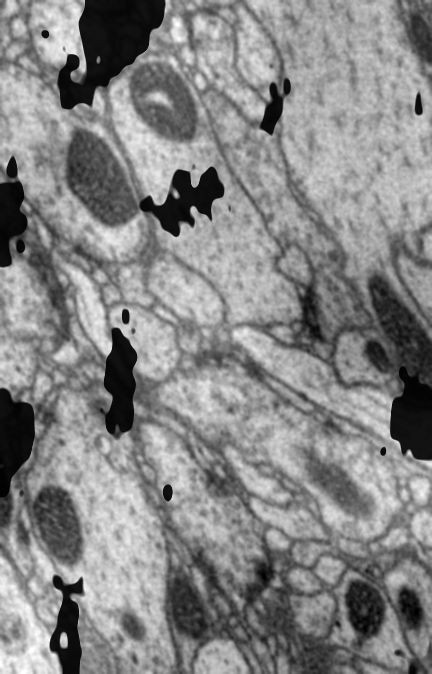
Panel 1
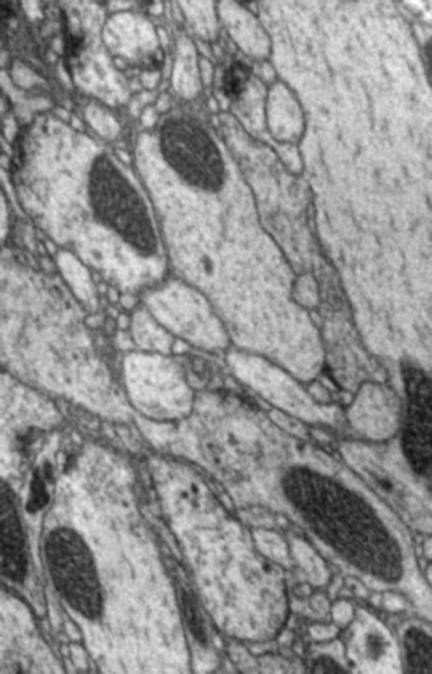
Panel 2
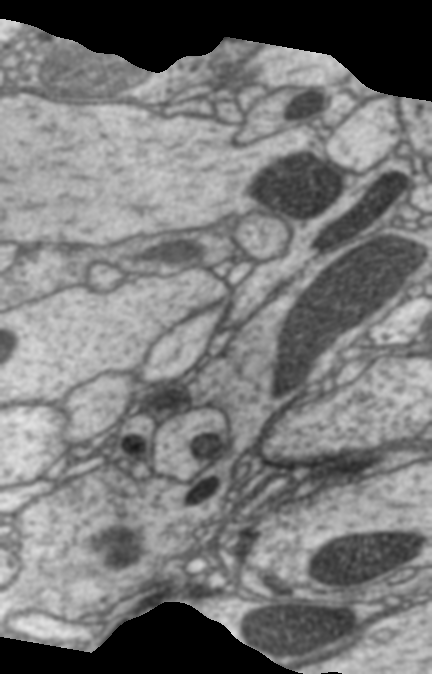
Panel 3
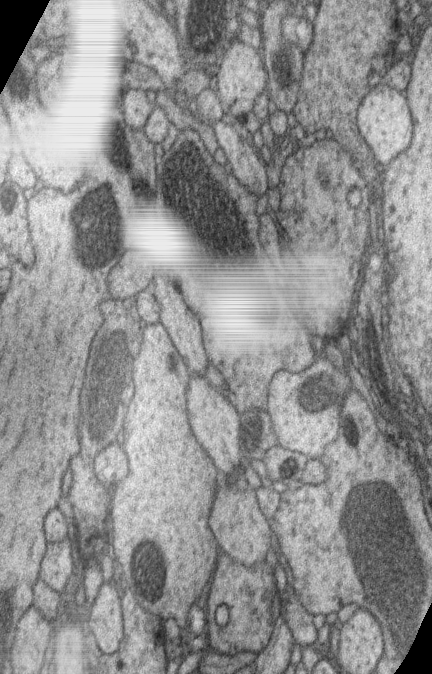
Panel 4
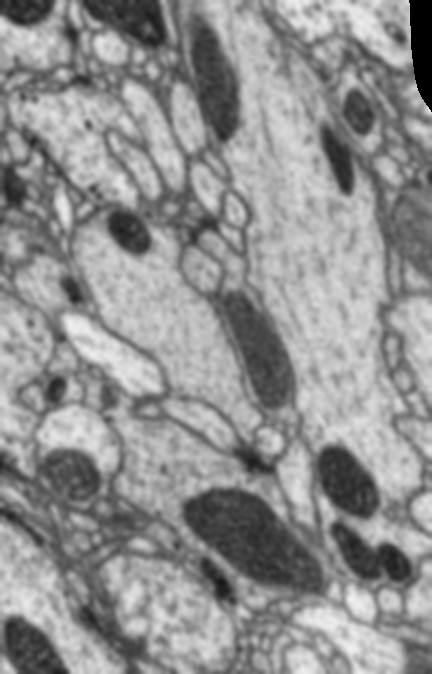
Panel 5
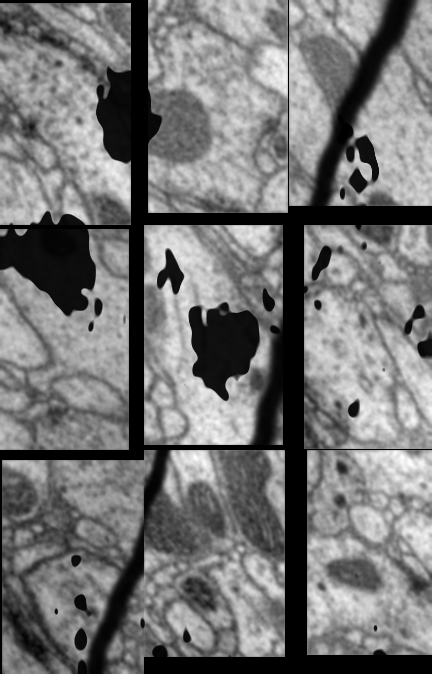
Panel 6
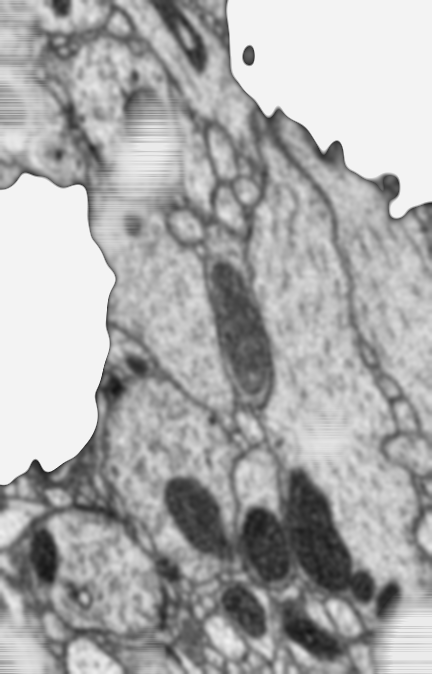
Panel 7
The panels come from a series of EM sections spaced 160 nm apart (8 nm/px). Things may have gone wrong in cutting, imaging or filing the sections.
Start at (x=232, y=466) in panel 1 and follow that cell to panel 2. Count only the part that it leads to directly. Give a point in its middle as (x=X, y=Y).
(x=311, y=569)

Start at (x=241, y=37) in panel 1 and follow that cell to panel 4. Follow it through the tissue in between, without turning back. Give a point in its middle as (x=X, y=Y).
(x=56, y=564)

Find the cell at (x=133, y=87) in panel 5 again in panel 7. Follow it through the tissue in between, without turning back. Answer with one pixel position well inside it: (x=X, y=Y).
(x=200, y=181)

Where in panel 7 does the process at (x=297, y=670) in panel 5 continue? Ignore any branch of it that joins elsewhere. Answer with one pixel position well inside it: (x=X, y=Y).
(x=222, y=637)

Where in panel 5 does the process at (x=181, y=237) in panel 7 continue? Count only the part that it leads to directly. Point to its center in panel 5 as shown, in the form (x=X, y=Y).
(x=205, y=273)

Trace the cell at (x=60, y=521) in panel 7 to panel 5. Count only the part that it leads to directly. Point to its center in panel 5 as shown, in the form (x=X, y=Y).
(x=179, y=624)

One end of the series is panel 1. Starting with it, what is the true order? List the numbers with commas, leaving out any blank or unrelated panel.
1, 2, 3, 4, 5, 6, 7

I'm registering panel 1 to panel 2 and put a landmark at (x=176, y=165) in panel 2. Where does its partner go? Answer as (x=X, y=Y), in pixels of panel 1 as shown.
(x=146, y=121)

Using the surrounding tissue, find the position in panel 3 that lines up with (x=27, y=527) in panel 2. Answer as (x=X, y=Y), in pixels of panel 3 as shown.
(x=298, y=589)

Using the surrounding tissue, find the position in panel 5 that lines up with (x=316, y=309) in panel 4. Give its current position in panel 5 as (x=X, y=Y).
(x=132, y=534)

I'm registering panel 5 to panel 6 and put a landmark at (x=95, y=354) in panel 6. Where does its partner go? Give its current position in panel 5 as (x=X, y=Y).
(x=168, y=355)

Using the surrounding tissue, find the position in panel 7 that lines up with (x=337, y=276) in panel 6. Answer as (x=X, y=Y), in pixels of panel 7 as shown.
(x=131, y=29)

